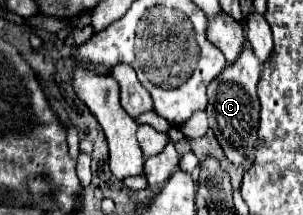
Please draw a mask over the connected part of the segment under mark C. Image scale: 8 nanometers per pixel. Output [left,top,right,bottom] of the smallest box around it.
[208,48,262,166]

